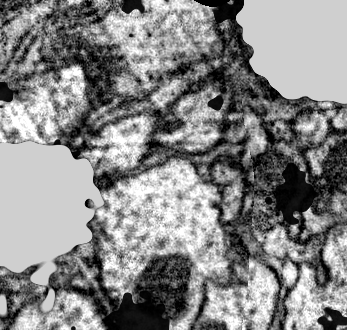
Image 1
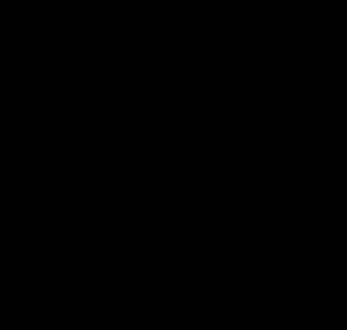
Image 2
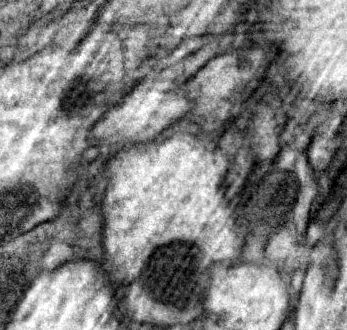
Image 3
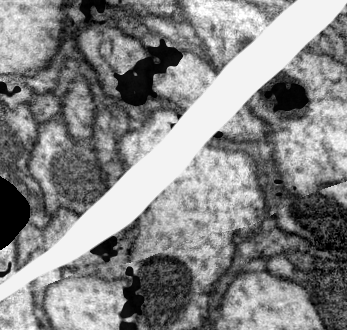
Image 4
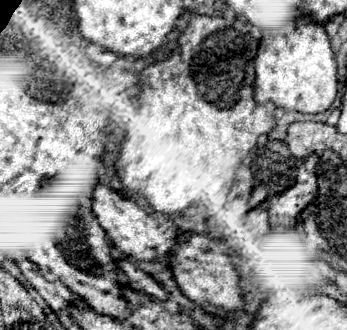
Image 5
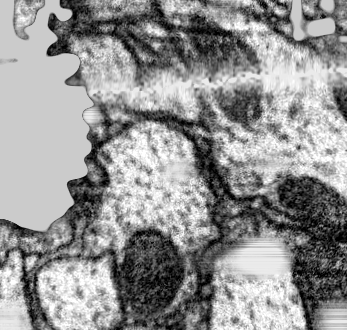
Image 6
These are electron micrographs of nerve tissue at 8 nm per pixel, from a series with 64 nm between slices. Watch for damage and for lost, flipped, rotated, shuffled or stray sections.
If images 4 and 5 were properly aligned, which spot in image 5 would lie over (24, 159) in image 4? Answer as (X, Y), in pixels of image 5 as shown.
(316, 197)

